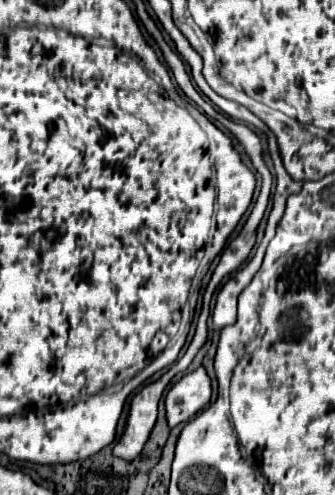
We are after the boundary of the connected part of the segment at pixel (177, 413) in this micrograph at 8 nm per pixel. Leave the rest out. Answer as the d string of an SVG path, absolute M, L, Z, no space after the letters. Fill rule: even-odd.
M204 366L182 376L166 394L168 426L174 428L190 420L210 402L210 396L212 396L212 386Z

